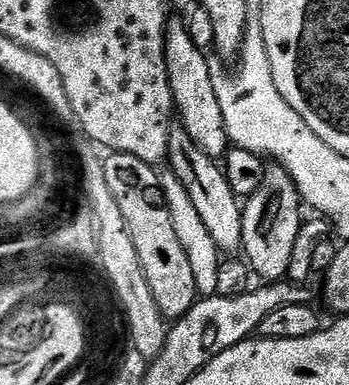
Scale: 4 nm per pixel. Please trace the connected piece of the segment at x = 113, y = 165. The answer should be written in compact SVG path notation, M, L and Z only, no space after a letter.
M112 152L109 157L104 160L106 186L110 186L110 194L114 194L118 201L118 210L122 210L122 218L126 218L130 238L134 238L134 250L138 250L138 262L142 262L146 282L150 282L150 290L154 294L154 302L158 302L158 310L165 320L178 321L196 303L198 293L194 270L190 270L190 258L186 258L186 250L182 250L182 242L178 242L178 234L174 234L174 222L170 218L164 187L160 184L160 172L153 165L142 162L142 158L134 158L125 152Z

